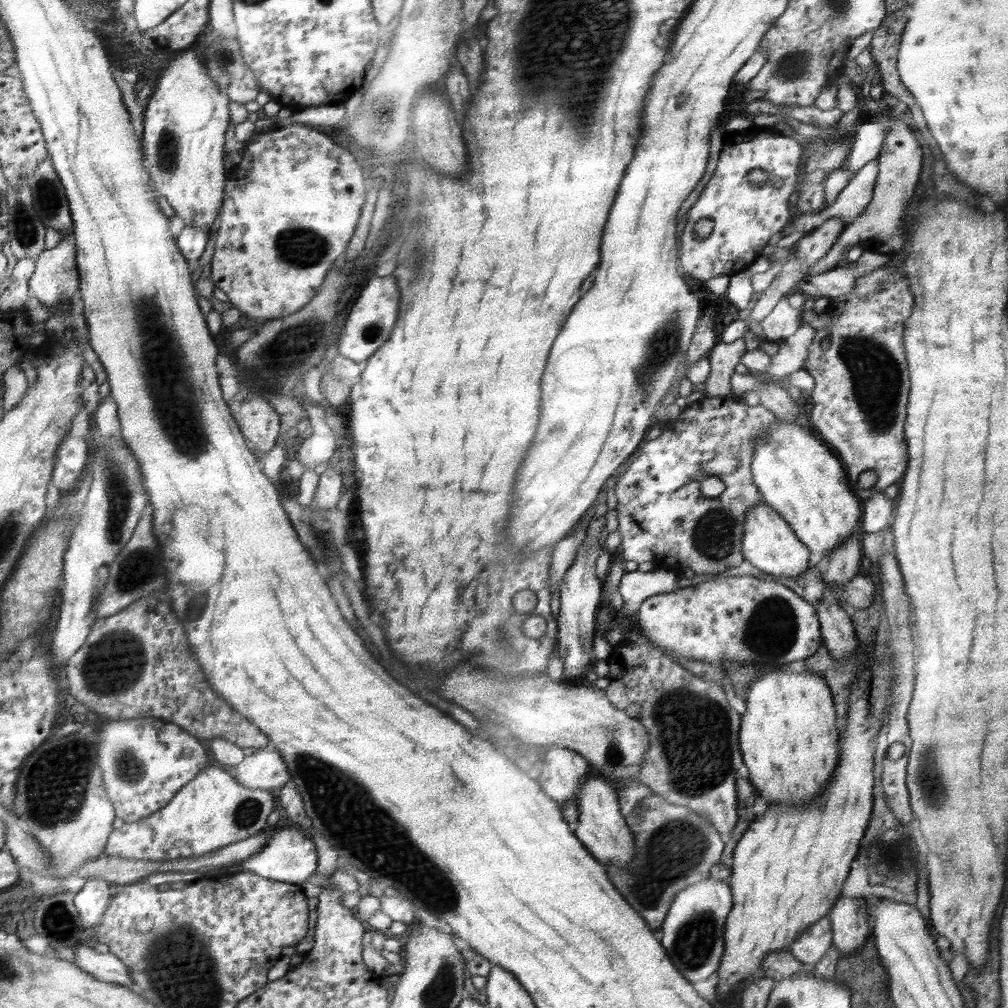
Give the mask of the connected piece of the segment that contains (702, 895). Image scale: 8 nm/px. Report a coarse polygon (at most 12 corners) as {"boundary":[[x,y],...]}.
{"boundary":[[710,876],[676,895],[661,945],[693,985],[724,954],[733,905]]}

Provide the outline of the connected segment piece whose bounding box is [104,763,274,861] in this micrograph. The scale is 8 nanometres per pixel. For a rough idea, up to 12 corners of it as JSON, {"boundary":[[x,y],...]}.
{"boundary":[[212,763],[104,855],[190,859],[247,839],[274,810]]}

